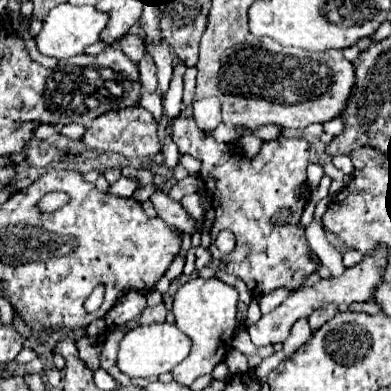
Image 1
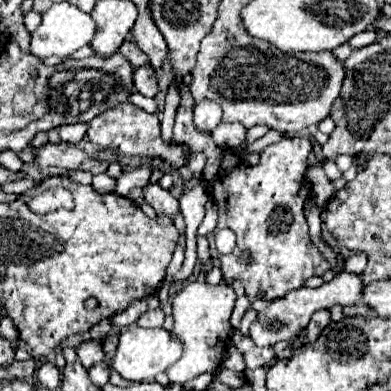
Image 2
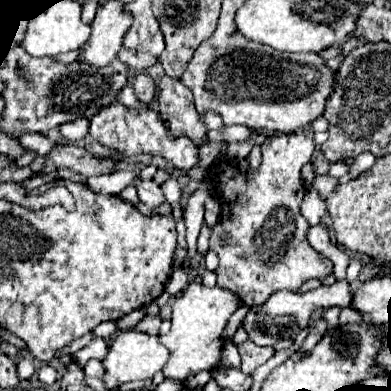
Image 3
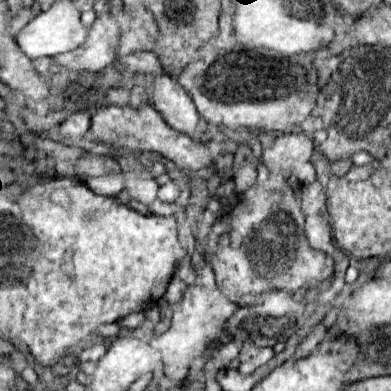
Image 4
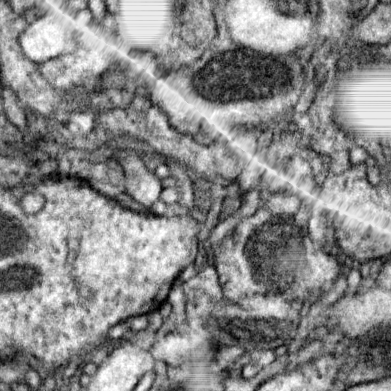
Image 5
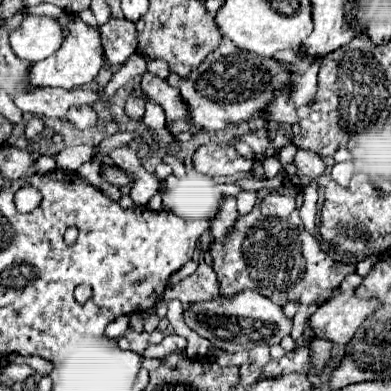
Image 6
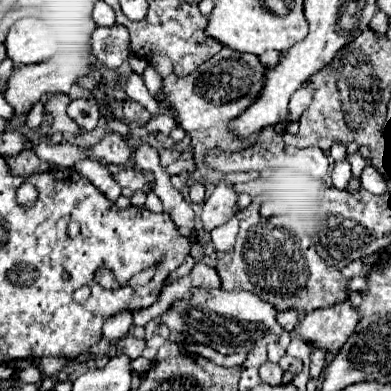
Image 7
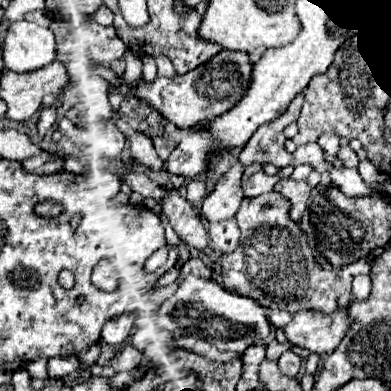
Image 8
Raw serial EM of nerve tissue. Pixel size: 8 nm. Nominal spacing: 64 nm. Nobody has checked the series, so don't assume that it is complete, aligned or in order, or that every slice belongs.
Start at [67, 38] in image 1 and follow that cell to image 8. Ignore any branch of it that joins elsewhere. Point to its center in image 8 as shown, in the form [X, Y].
[29, 46]

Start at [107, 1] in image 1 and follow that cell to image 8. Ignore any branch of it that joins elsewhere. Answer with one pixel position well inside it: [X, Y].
[23, 92]

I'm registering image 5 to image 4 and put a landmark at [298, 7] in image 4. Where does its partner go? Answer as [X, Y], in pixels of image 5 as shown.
[295, 5]

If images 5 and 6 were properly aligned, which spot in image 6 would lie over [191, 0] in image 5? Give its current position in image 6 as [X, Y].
[194, 1]

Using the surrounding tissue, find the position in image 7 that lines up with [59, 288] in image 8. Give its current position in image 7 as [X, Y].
[58, 285]

